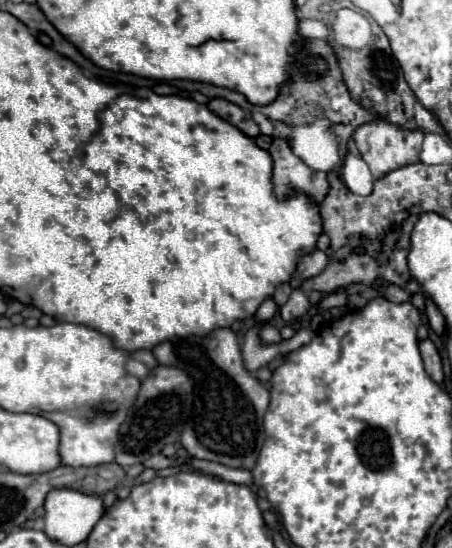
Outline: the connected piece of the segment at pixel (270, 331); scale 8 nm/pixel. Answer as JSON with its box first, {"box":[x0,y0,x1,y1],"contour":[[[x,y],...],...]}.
{"box":[260,324,282,344],"contour":[[[264,324],[264,326],[262,326],[260,338],[262,338],[262,342],[266,342],[266,344],[278,344],[278,342],[282,342],[280,332],[278,332],[274,326],[270,326],[270,324]]]}

